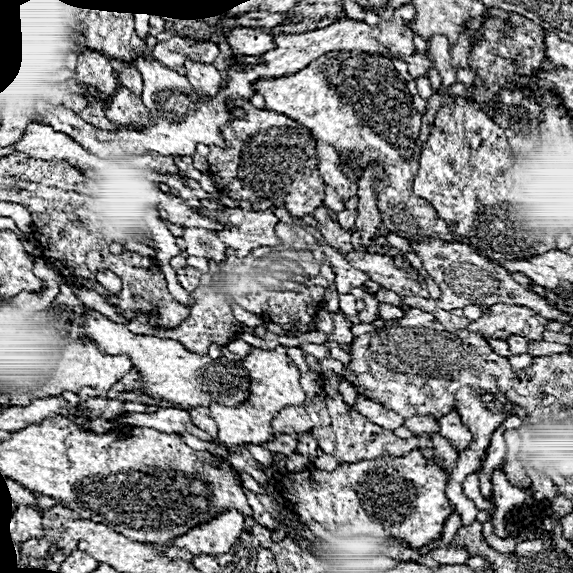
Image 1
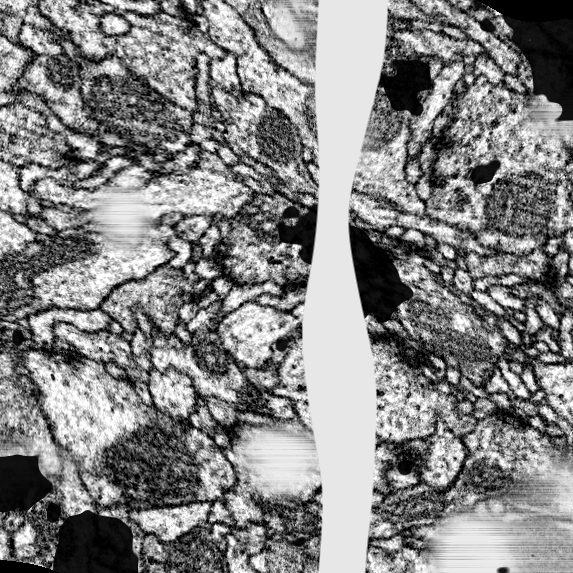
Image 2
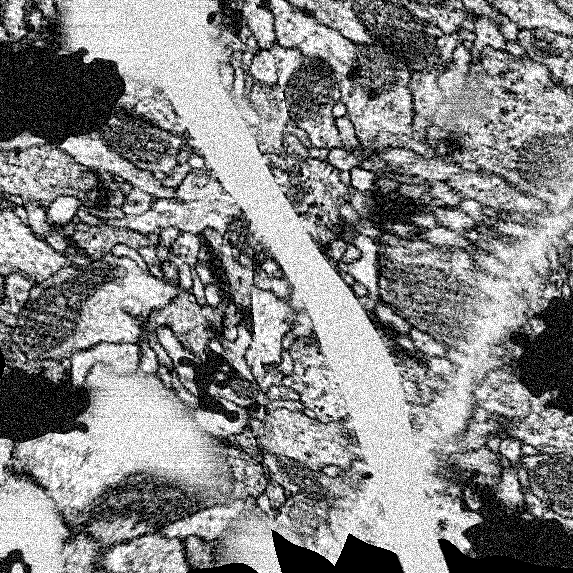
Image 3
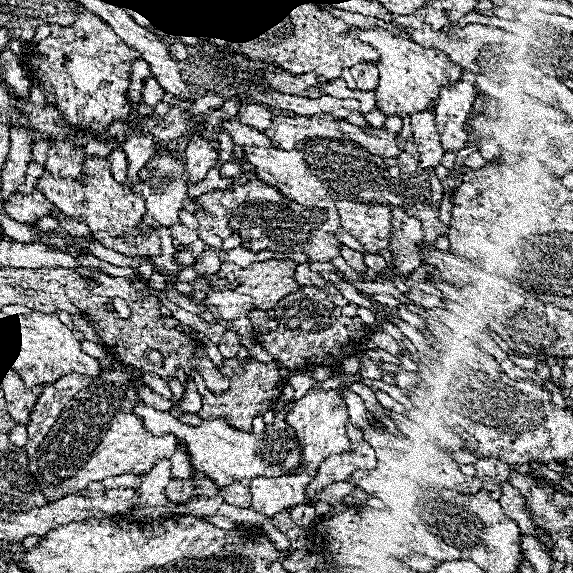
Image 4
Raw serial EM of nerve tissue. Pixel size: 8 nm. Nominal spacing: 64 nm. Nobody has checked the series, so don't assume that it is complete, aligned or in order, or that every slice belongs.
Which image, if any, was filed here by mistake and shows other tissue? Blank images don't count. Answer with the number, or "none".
none

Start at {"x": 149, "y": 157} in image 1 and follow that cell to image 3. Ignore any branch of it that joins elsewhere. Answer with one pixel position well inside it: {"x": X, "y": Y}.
{"x": 146, "y": 92}

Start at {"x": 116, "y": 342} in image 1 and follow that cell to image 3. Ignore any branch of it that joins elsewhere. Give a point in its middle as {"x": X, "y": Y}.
{"x": 241, "y": 388}

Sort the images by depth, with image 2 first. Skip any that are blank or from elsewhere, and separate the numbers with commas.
2, 3, 4, 1

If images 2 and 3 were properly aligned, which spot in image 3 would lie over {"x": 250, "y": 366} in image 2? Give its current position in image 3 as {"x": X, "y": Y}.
{"x": 270, "y": 359}

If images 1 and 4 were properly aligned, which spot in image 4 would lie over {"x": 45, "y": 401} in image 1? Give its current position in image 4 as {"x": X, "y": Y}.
{"x": 71, "y": 497}

